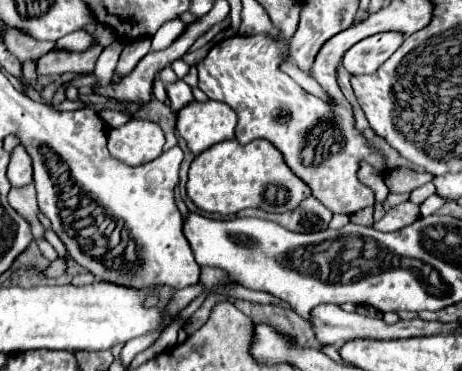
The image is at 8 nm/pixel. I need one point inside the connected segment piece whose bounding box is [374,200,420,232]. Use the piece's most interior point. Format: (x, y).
(405, 213)

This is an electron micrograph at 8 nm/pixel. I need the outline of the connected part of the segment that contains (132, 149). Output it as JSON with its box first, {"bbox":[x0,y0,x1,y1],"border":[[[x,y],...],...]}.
{"bbox":[108,118,162,166],"border":[[[132,118],[124,126],[110,128],[108,132],[110,156],[128,166],[140,166],[154,160],[158,154],[162,154],[162,146],[162,128],[148,120]]]}

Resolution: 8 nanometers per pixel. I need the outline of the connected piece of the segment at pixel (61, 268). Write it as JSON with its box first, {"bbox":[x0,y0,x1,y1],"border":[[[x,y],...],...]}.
{"bbox":[44,258,68,276],"border":[[[56,258],[56,260],[48,266],[48,270],[44,270],[44,274],[46,274],[46,276],[62,276],[62,274],[66,272],[66,268],[68,268],[66,258]]]}

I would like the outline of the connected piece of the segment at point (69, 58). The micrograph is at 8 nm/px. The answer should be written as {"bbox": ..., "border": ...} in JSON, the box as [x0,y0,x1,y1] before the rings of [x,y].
{"bbox":[38,44,102,74],"border":[[[92,44],[84,52],[70,52],[70,50],[50,50],[38,60],[38,74],[64,74],[64,72],[92,72],[94,64],[102,52],[102,46]]]}

